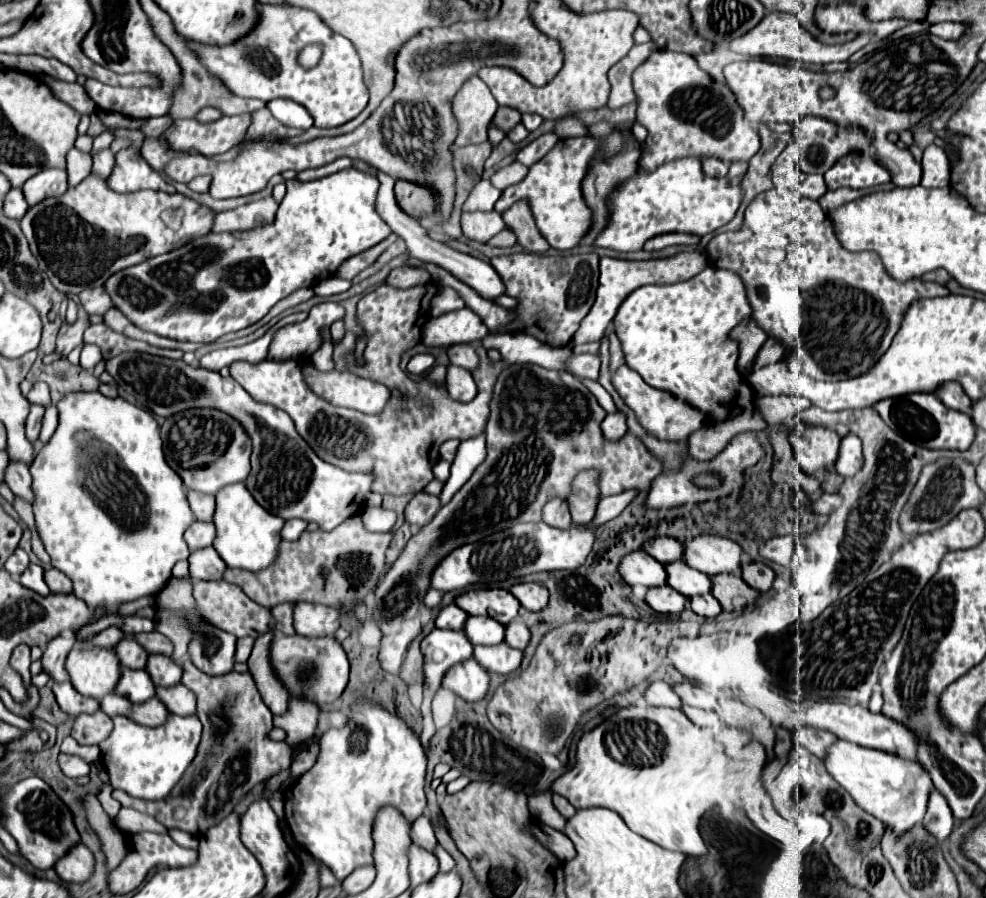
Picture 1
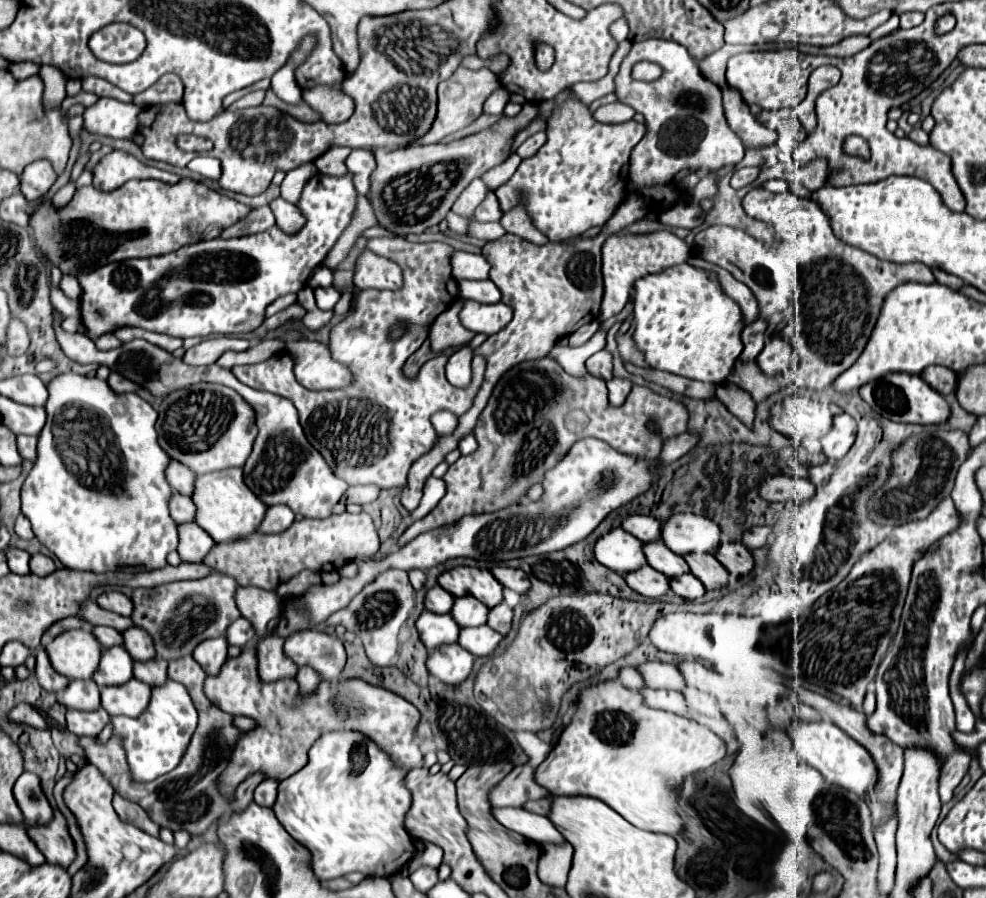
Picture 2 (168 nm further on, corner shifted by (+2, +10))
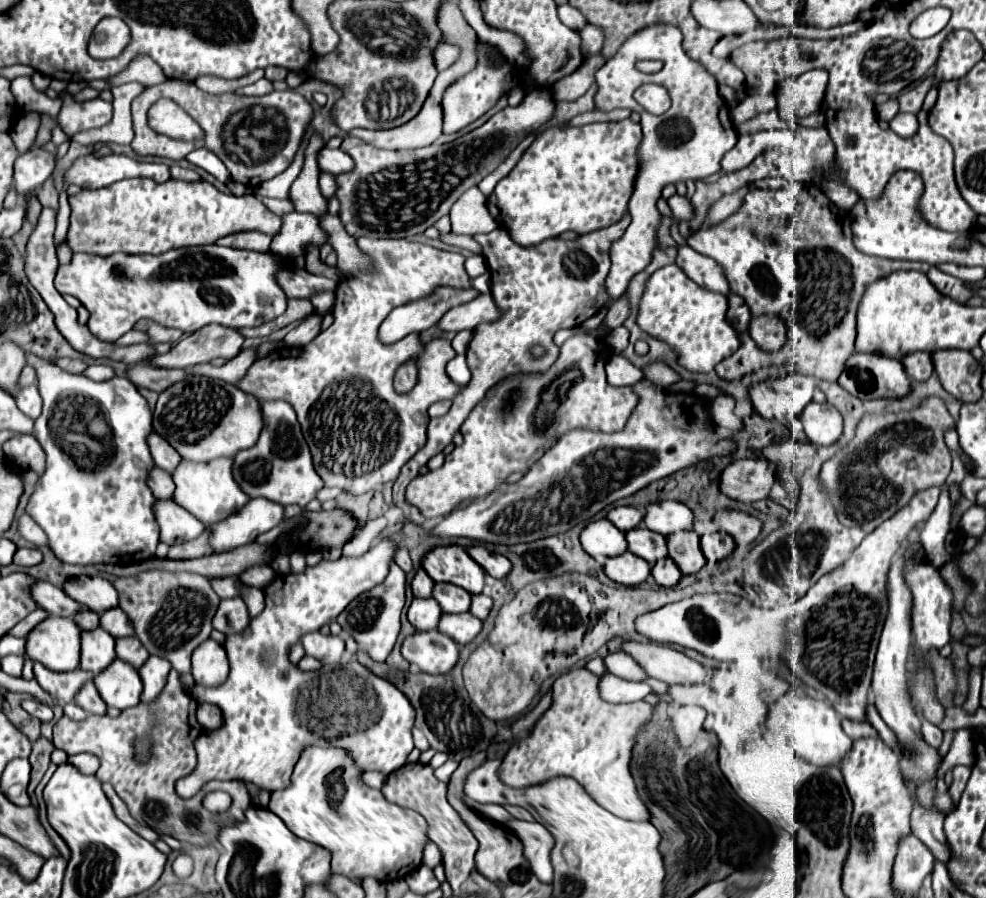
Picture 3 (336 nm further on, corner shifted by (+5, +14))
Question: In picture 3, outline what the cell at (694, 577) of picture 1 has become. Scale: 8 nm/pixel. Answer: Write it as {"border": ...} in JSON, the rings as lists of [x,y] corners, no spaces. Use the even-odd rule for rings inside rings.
{"border":[[[645,525],[627,531],[625,539],[627,539],[627,549],[637,557],[645,559],[649,565],[653,565],[659,557],[667,557],[665,537],[655,531],[647,531]]]}

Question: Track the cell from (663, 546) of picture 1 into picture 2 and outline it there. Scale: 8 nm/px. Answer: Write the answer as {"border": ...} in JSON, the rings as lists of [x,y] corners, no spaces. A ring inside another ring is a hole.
{"border":[[[630,515],[624,519],[624,531],[632,533],[642,543],[652,543],[662,537],[662,523],[648,515]]]}

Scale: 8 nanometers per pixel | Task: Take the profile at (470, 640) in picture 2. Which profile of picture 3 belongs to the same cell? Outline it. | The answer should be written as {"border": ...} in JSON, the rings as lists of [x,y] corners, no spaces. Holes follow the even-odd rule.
{"border":[[[443,613],[437,629],[455,639],[459,645],[465,645],[481,631],[481,621],[471,613]]]}

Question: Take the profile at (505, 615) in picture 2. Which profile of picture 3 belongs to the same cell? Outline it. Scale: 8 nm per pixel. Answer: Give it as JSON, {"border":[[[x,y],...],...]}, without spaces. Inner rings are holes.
{"border":[[[485,593],[471,595],[471,607],[469,607],[469,611],[471,611],[475,617],[479,617],[481,621],[489,615],[491,607],[493,607],[493,601],[491,601],[489,595],[485,595]]]}

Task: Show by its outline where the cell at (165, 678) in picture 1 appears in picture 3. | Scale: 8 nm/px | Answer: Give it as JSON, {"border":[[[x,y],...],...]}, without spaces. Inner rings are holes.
{"border":[[[113,607],[113,609],[107,609],[105,613],[101,613],[99,625],[107,633],[111,633],[113,637],[129,637],[129,635],[133,635],[131,633],[131,623],[127,621],[127,615],[119,607]]]}

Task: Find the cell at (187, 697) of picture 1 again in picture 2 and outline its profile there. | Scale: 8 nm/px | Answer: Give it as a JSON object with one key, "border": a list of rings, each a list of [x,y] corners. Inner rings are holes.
{"border":[[[146,661],[146,663],[134,663],[134,677],[142,683],[148,683],[150,687],[162,687],[168,679],[168,661]]]}

